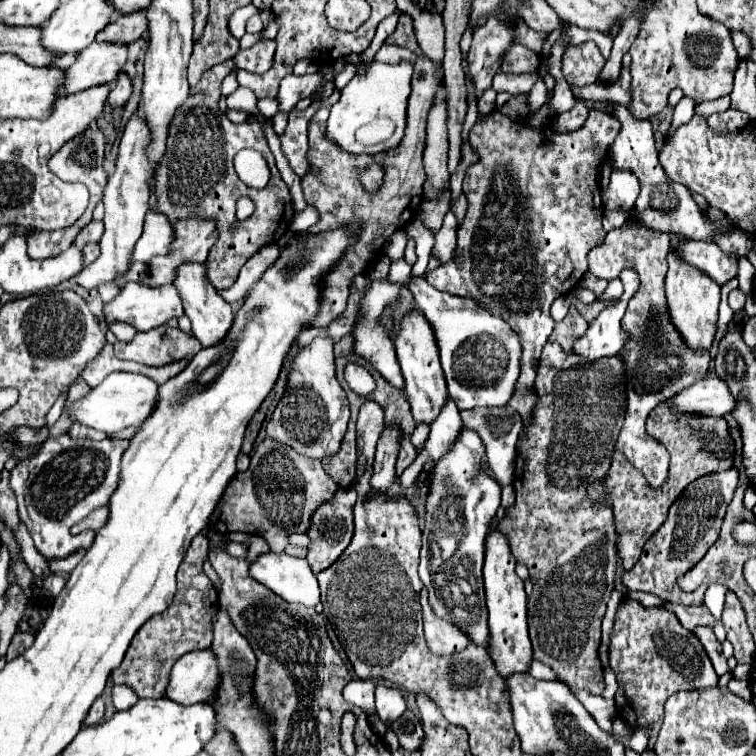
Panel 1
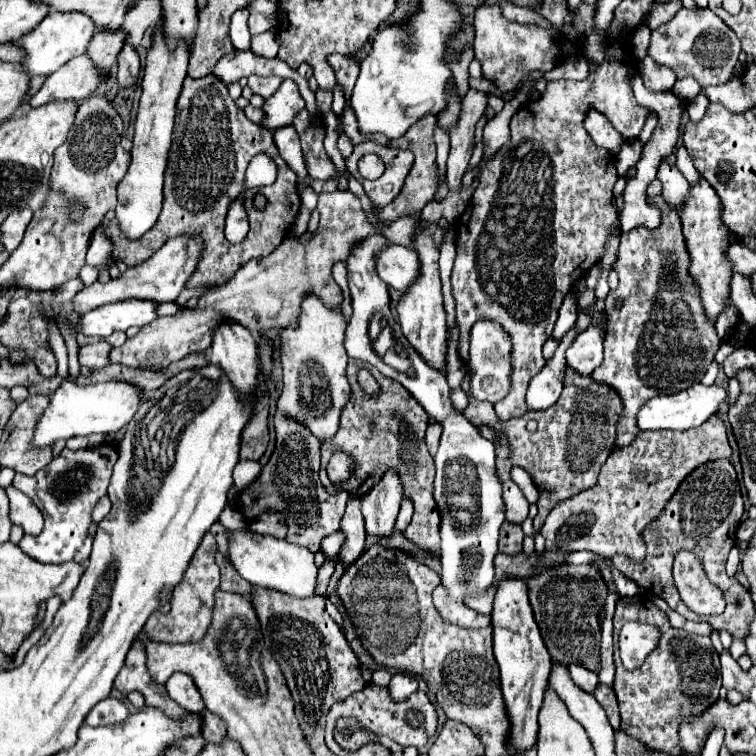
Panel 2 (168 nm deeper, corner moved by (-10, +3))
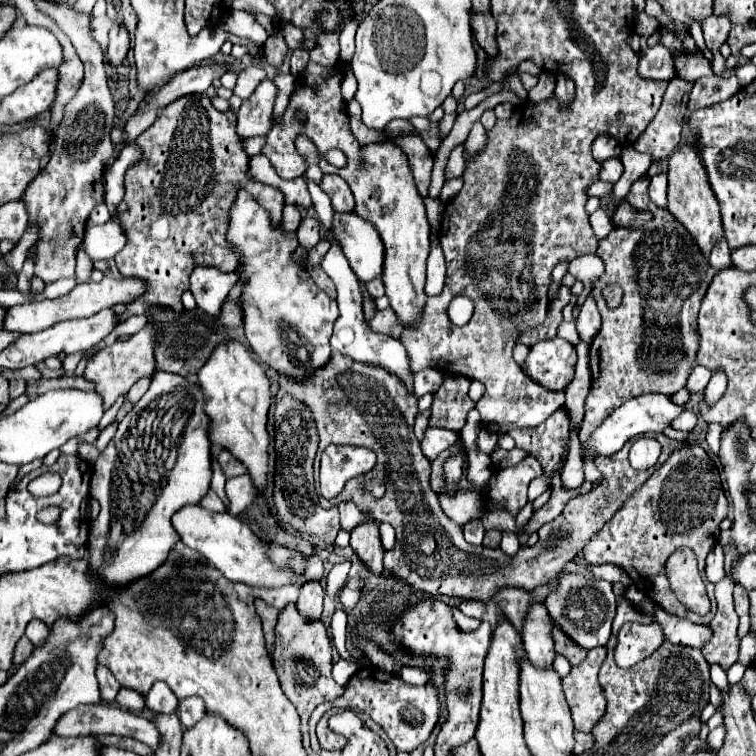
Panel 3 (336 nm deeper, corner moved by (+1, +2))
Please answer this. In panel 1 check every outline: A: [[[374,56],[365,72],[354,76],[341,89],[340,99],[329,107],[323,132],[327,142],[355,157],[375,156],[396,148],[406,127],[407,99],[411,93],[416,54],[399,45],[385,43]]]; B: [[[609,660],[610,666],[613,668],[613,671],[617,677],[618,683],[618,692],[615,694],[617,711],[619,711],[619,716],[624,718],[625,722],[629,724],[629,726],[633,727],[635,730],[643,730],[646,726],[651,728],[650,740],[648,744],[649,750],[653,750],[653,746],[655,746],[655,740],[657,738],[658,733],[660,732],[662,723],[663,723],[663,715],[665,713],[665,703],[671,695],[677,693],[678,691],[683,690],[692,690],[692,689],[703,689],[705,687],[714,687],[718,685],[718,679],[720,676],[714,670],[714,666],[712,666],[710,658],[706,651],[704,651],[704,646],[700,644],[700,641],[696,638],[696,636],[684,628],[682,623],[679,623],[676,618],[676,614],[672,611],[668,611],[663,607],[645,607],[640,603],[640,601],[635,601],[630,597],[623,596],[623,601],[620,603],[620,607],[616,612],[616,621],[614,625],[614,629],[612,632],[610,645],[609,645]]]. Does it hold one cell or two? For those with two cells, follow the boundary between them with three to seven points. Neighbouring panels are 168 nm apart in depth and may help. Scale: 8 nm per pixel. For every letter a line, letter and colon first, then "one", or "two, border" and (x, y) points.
A: two, border (374, 60), (392, 64), (405, 59), (412, 65)
B: one

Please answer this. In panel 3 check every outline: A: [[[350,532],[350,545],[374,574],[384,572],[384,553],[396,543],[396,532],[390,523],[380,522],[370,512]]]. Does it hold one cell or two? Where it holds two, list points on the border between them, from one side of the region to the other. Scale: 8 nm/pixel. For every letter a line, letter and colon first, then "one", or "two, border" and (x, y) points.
A: two, border (380, 522), (380, 542), (386, 549)

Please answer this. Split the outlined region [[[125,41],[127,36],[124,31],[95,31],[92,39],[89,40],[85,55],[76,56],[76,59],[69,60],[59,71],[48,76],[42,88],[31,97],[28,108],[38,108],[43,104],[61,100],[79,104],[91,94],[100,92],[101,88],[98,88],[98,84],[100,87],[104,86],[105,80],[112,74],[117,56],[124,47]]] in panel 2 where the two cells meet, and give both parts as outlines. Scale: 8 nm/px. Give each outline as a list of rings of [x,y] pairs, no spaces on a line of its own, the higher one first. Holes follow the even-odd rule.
[[[95,31],[86,48],[85,56],[105,79],[112,74],[117,56],[124,47],[127,36],[124,31]]]
[[[76,56],[76,59],[69,60],[59,71],[44,80],[42,88],[31,97],[28,108],[38,108],[61,100],[79,104],[91,94],[100,92],[98,84],[104,86],[105,80],[93,67],[88,56]]]

